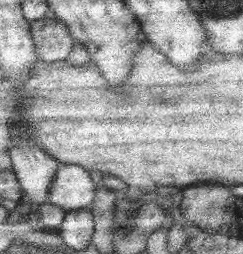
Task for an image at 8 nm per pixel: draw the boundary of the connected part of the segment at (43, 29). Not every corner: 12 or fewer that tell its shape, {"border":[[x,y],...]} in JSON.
{"border":[[43,18],[31,30],[45,62],[65,60],[75,46],[67,26]]}

